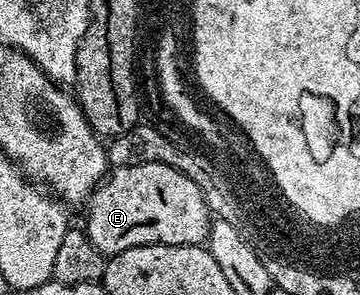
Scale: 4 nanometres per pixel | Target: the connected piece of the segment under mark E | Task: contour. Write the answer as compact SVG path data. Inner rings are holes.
M156 162L114 167L91 193L85 209L89 240L104 256L138 246L197 246L206 243L213 221L198 184Z

